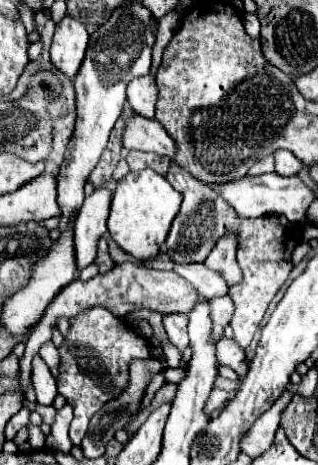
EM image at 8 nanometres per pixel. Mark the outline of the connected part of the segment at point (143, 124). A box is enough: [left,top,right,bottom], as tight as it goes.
[123,112,175,156]

